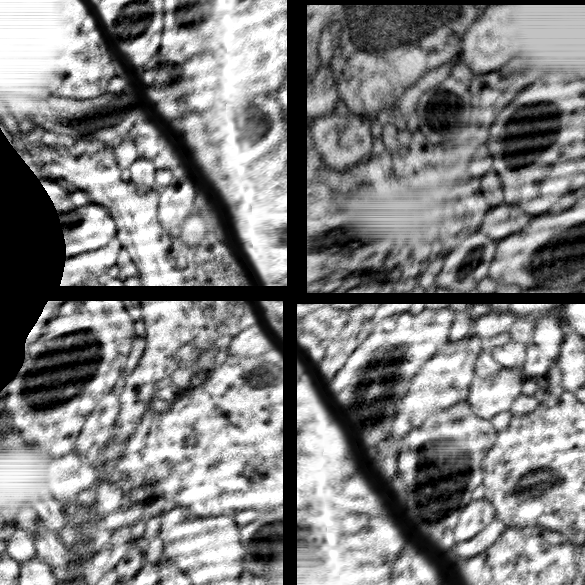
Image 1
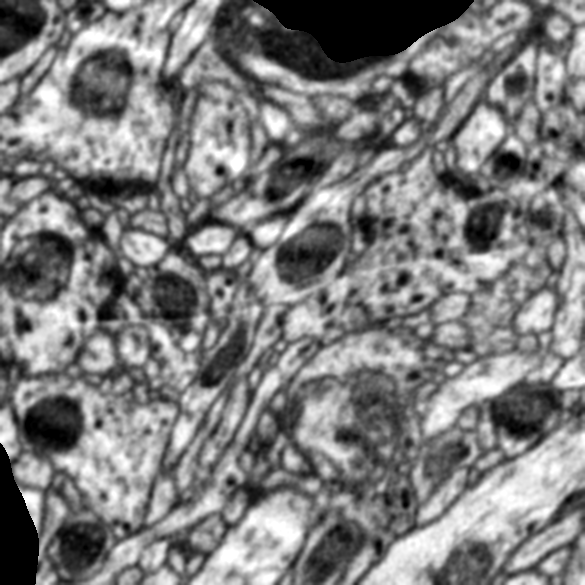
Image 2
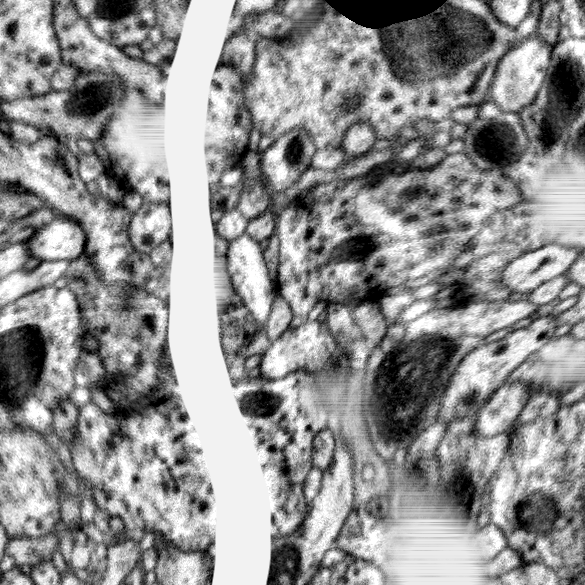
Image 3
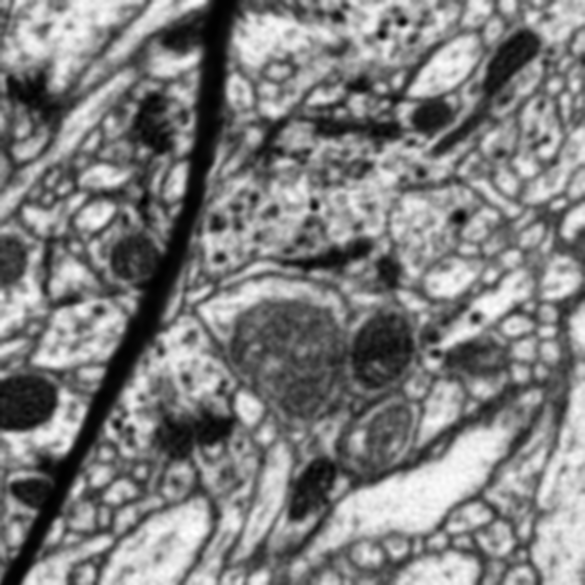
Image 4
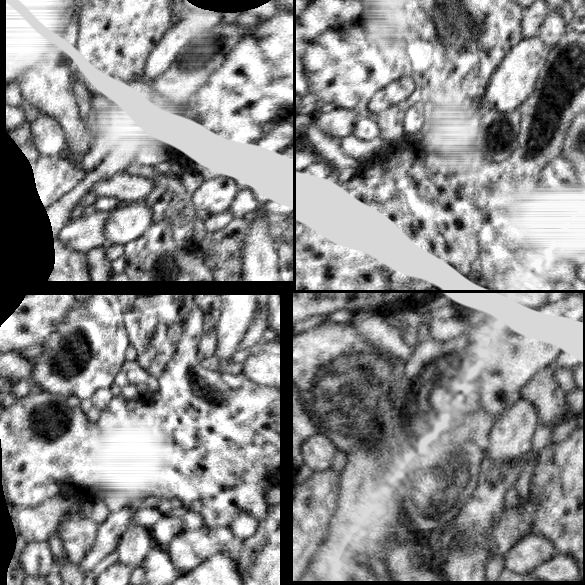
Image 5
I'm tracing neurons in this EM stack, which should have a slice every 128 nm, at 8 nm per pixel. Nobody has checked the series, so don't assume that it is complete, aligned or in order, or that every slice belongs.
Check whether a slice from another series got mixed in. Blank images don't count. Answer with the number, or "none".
none

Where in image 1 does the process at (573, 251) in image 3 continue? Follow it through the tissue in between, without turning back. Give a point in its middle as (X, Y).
(463, 269)

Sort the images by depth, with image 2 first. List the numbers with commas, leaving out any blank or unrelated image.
2, 4, 5, 3, 1

